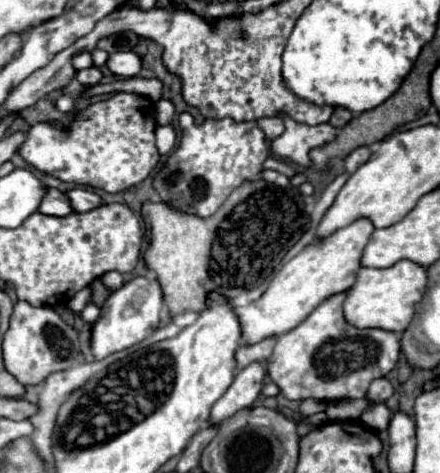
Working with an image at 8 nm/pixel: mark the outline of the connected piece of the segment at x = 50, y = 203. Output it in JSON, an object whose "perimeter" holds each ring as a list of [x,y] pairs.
{"perimeter":[[[49,189],[49,193],[45,195],[45,201],[39,207],[41,213],[45,215],[55,215],[55,217],[67,217],[69,213],[73,213],[73,207],[67,199],[65,193],[57,191],[57,189]]]}

